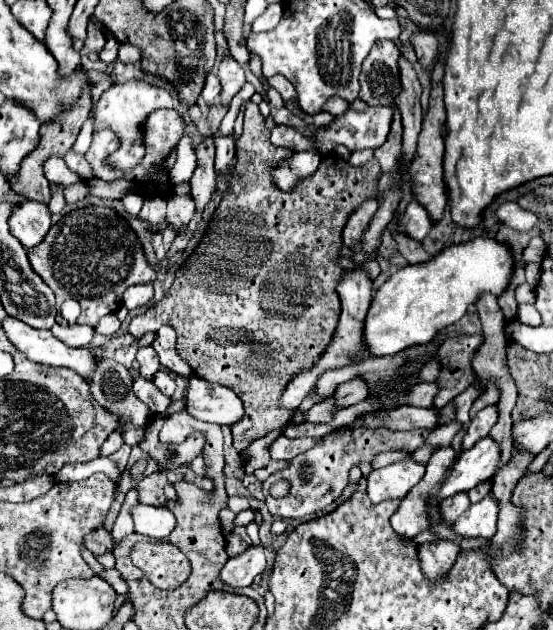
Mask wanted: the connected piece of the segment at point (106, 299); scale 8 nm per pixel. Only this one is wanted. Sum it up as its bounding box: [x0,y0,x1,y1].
[28,206,156,328]

